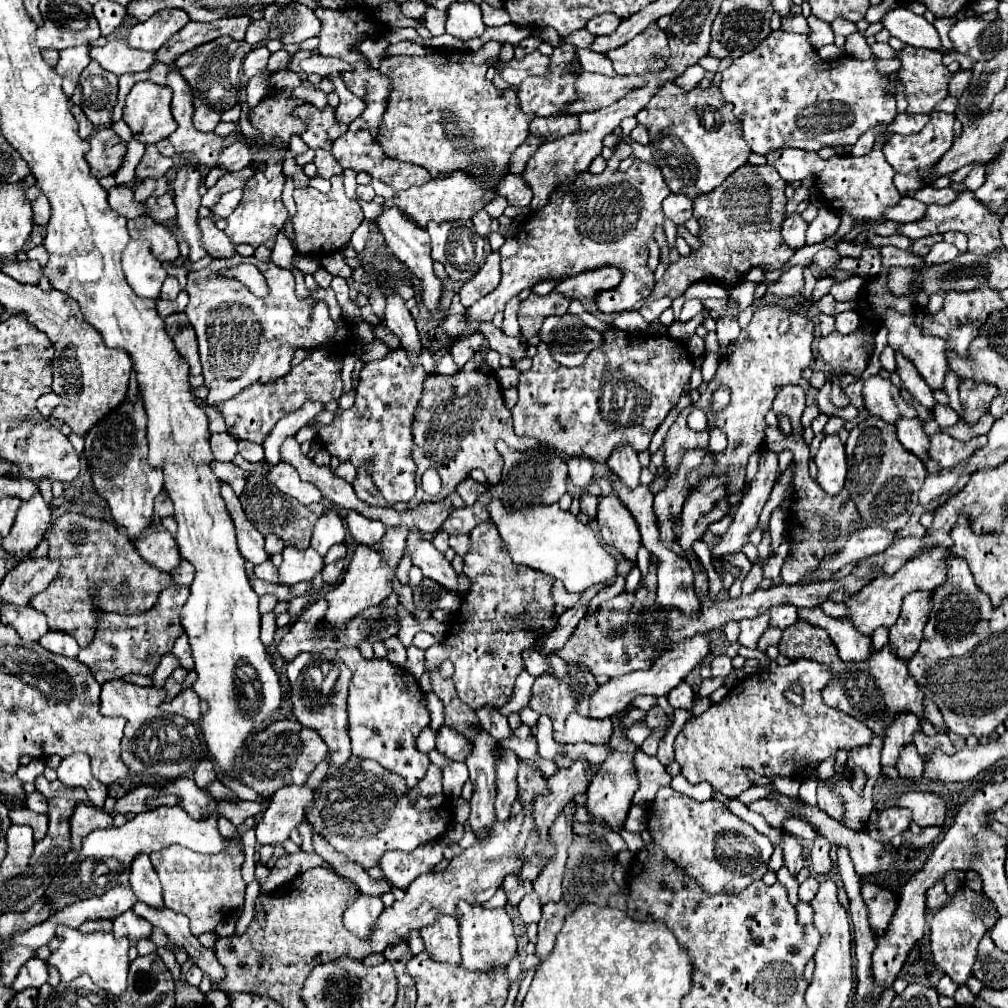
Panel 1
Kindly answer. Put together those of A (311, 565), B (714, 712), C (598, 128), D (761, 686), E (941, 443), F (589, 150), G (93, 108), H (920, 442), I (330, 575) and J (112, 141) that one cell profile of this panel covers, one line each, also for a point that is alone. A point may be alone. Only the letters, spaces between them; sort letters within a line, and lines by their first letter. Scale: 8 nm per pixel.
A
B D
C F
E
G
H
I
J

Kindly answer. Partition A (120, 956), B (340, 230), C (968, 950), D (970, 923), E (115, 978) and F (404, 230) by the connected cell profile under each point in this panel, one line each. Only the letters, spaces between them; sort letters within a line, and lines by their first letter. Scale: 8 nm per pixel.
A E
B
C D
F

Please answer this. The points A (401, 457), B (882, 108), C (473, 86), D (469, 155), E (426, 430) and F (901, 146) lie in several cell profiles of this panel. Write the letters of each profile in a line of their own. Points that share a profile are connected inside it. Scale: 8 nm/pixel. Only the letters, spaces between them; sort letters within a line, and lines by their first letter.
A
B
C D
E
F

